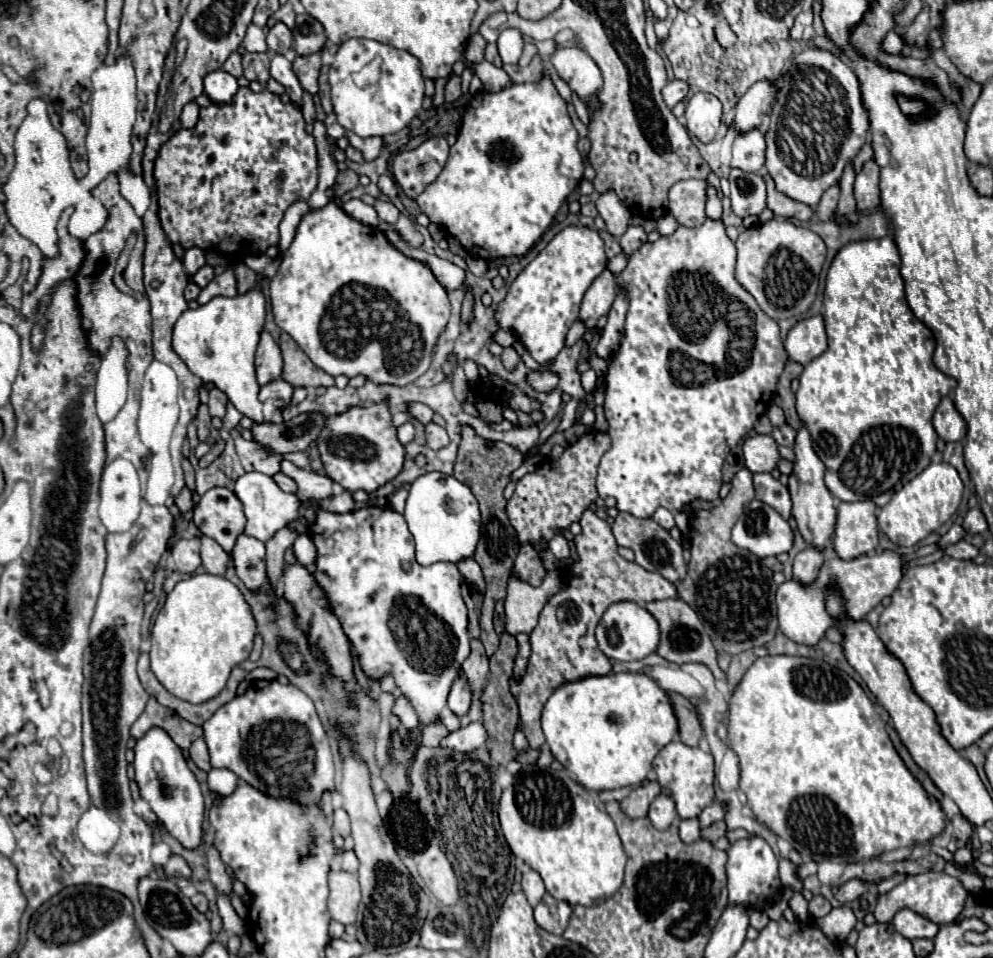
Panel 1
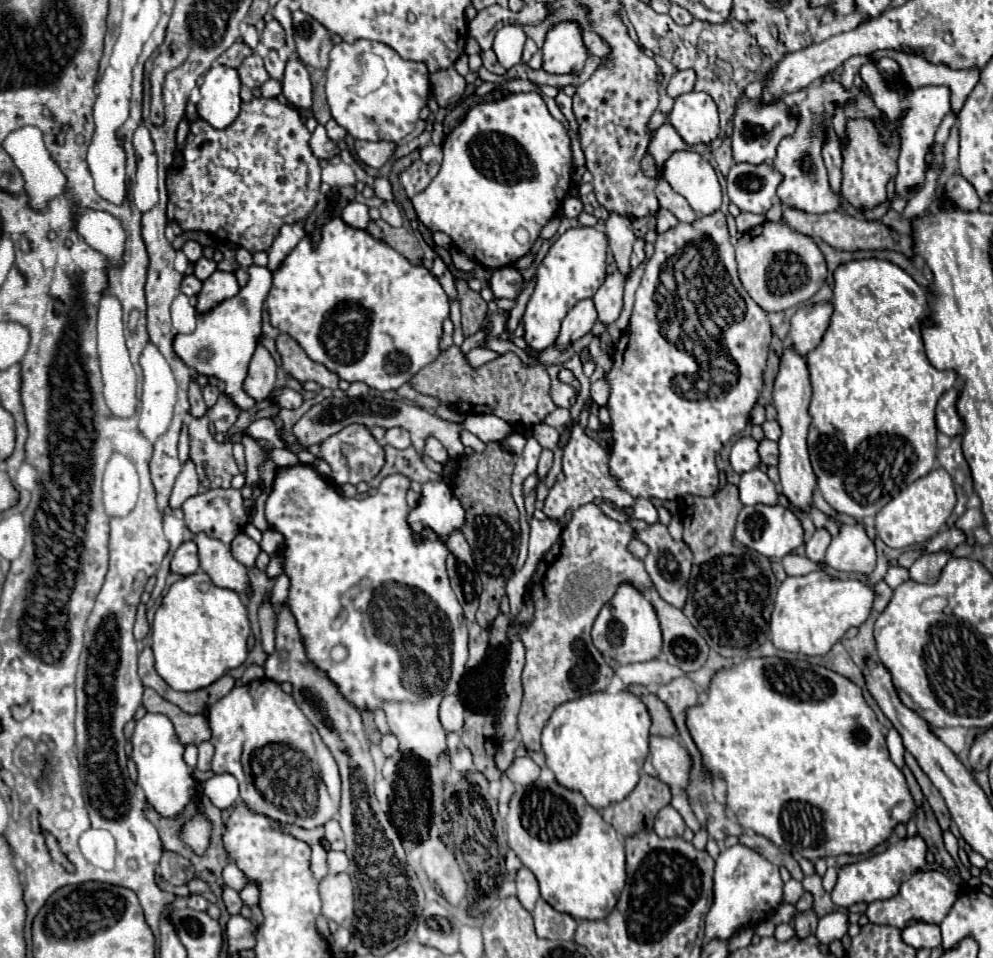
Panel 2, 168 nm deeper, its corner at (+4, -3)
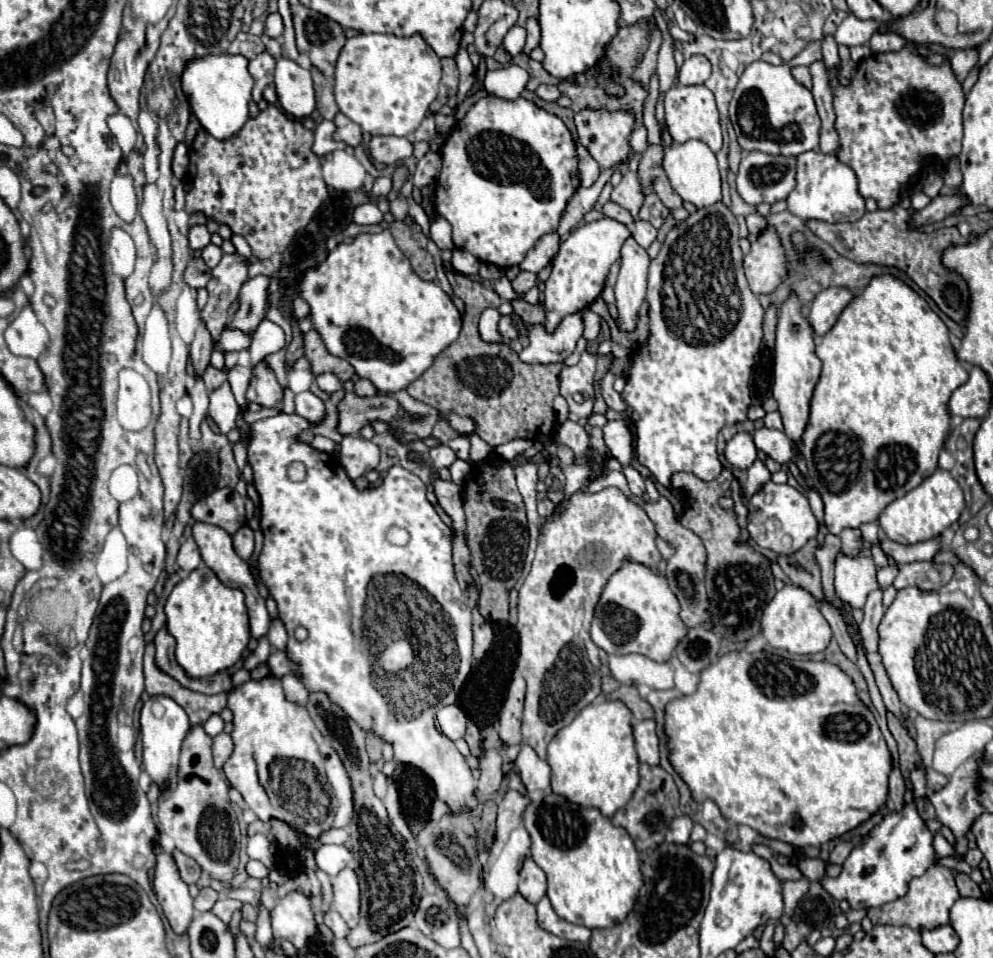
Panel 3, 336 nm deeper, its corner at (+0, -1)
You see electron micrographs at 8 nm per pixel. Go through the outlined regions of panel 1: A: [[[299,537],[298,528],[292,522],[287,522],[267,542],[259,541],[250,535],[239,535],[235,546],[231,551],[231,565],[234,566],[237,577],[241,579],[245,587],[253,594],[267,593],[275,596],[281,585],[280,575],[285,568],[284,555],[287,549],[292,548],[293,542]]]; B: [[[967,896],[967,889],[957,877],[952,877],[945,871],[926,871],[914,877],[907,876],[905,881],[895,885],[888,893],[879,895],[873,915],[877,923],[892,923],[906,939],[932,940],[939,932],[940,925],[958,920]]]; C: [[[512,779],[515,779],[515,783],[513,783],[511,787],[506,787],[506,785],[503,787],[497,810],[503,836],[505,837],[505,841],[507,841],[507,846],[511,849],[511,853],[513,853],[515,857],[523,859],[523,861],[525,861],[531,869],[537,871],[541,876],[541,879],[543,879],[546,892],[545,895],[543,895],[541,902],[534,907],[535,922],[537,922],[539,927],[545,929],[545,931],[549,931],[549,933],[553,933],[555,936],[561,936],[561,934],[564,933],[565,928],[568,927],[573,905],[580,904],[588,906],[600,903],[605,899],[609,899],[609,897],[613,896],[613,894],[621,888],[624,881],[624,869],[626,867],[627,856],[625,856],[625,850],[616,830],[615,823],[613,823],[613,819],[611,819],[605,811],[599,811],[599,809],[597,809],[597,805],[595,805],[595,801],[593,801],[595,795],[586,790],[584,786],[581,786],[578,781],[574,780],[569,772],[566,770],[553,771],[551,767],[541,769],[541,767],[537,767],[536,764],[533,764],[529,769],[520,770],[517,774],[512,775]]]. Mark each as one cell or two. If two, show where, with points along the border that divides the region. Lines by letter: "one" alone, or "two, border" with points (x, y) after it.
A: two, border (265, 542), (266, 576), (270, 584), (277, 589)
B: two, border (892, 922), (891, 918), (901, 908), (906, 907), (939, 926)
C: two, border (546, 892), (557, 899), (565, 900), (571, 906)

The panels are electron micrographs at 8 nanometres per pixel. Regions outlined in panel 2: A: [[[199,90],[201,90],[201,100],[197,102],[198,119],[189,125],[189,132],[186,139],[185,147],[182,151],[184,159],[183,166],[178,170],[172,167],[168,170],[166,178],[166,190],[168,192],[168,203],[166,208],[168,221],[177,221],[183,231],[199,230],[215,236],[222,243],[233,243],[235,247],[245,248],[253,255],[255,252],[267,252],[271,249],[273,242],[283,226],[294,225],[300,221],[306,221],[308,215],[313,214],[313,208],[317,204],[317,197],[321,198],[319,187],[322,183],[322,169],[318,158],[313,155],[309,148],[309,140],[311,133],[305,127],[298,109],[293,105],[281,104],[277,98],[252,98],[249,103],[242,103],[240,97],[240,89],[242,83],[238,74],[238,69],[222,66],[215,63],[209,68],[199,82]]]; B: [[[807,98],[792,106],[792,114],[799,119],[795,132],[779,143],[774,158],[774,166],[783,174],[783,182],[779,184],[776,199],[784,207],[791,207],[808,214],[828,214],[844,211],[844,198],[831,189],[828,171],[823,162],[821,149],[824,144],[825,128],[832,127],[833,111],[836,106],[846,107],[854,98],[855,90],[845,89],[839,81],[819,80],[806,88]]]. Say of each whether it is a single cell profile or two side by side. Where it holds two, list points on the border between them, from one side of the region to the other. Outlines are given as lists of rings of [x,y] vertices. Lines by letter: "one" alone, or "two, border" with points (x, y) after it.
A: two, border (241, 102), (237, 117), (223, 128), (217, 129), (200, 117), (198, 118)
B: one

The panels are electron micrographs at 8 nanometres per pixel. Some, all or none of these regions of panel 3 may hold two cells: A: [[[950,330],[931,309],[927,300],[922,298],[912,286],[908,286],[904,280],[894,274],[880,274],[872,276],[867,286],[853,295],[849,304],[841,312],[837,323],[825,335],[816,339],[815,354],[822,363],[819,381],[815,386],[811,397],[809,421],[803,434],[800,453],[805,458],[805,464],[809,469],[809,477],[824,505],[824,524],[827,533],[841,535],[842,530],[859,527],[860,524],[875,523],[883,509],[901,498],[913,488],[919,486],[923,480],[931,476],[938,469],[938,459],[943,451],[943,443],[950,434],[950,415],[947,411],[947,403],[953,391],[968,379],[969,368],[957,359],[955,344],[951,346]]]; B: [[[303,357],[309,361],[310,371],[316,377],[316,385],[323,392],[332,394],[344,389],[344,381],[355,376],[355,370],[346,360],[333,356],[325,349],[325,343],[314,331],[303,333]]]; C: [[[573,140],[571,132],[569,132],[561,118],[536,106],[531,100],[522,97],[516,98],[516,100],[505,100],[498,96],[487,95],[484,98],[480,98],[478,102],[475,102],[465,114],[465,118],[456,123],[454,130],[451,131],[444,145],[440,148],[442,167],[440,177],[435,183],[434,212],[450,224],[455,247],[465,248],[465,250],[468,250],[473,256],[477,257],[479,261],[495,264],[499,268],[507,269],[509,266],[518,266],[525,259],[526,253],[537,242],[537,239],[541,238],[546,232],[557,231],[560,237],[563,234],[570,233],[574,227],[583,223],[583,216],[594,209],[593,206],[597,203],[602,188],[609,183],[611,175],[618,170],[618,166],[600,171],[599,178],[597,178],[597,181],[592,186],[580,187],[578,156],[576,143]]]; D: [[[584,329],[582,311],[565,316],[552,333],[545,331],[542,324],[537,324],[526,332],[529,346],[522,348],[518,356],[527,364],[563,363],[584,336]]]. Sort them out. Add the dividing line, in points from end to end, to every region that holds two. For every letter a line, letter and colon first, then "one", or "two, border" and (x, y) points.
A: one
B: two, border (316, 377), (320, 373), (329, 372), (343, 383)
C: two, border (579, 186), (566, 203), (555, 228), (556, 230)
D: one

